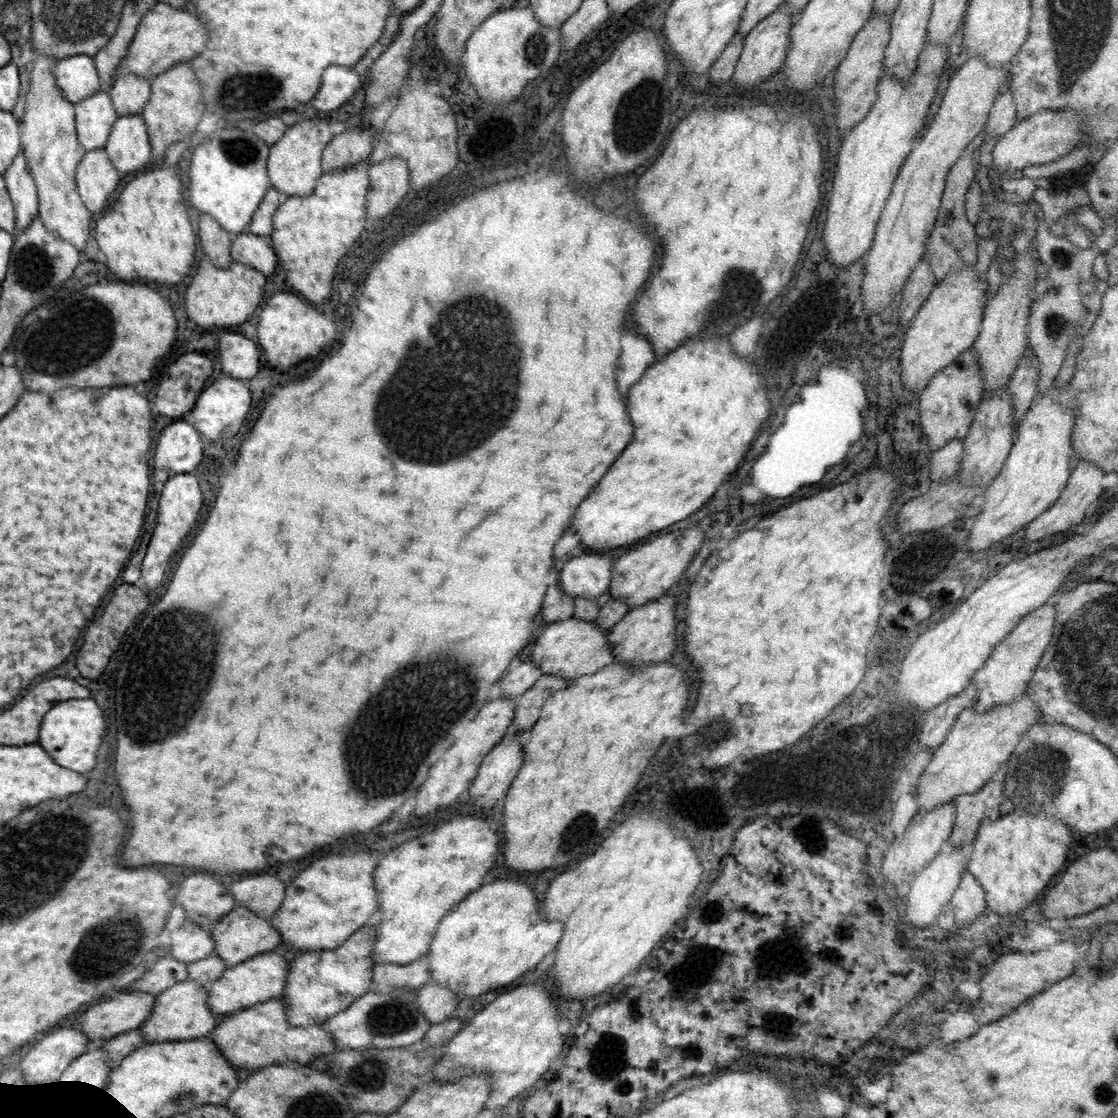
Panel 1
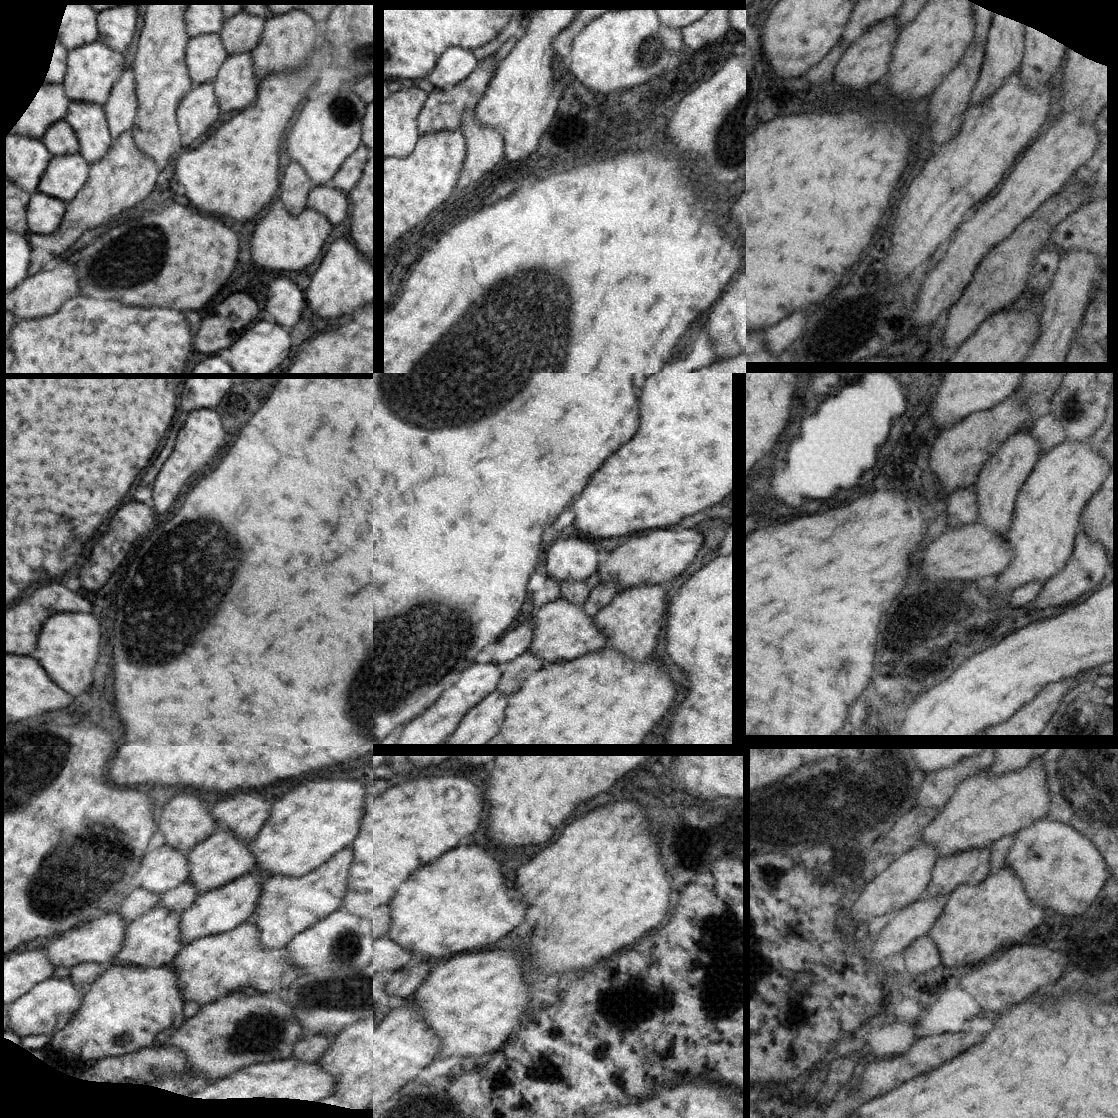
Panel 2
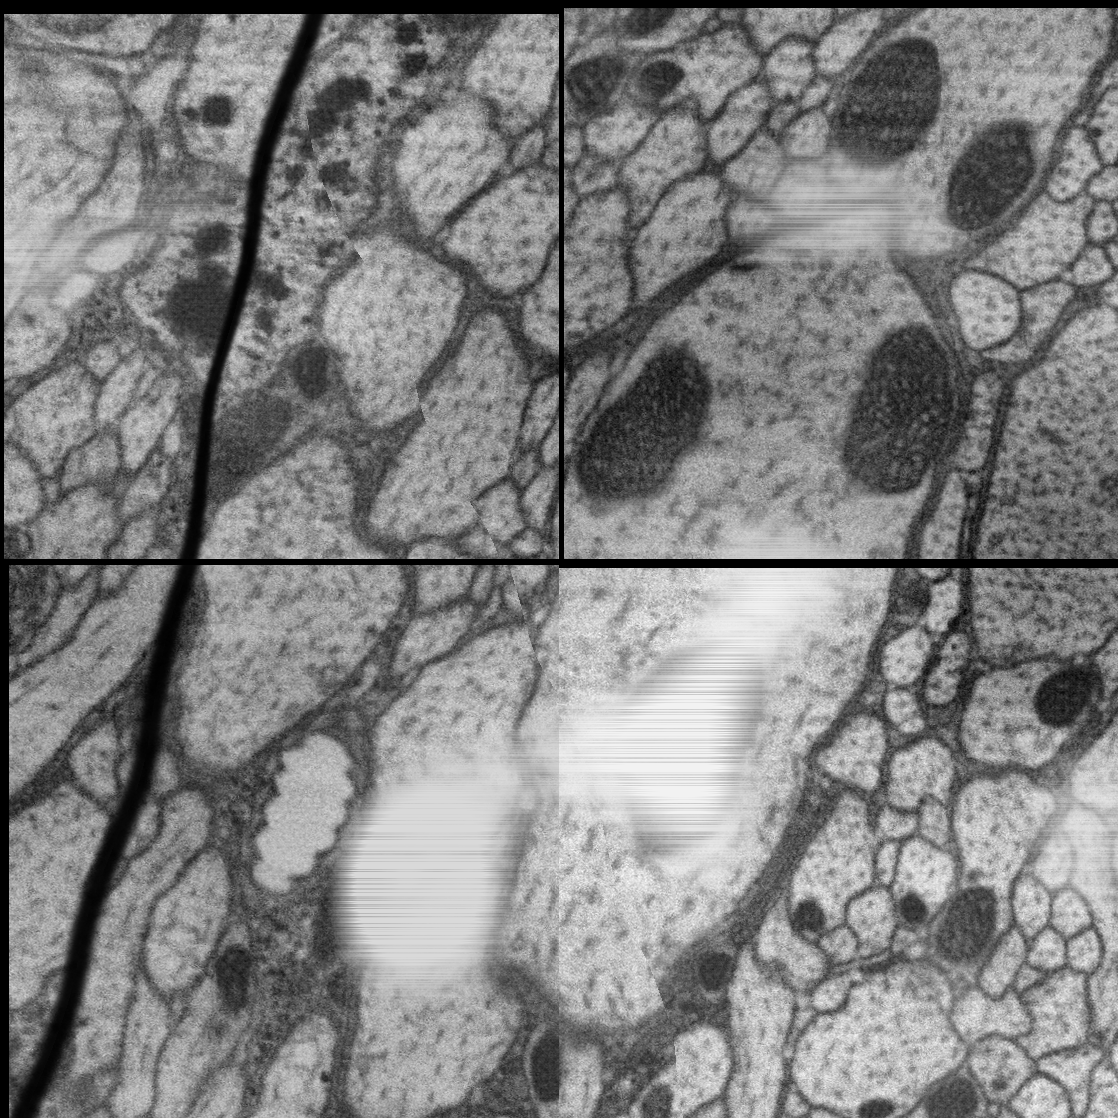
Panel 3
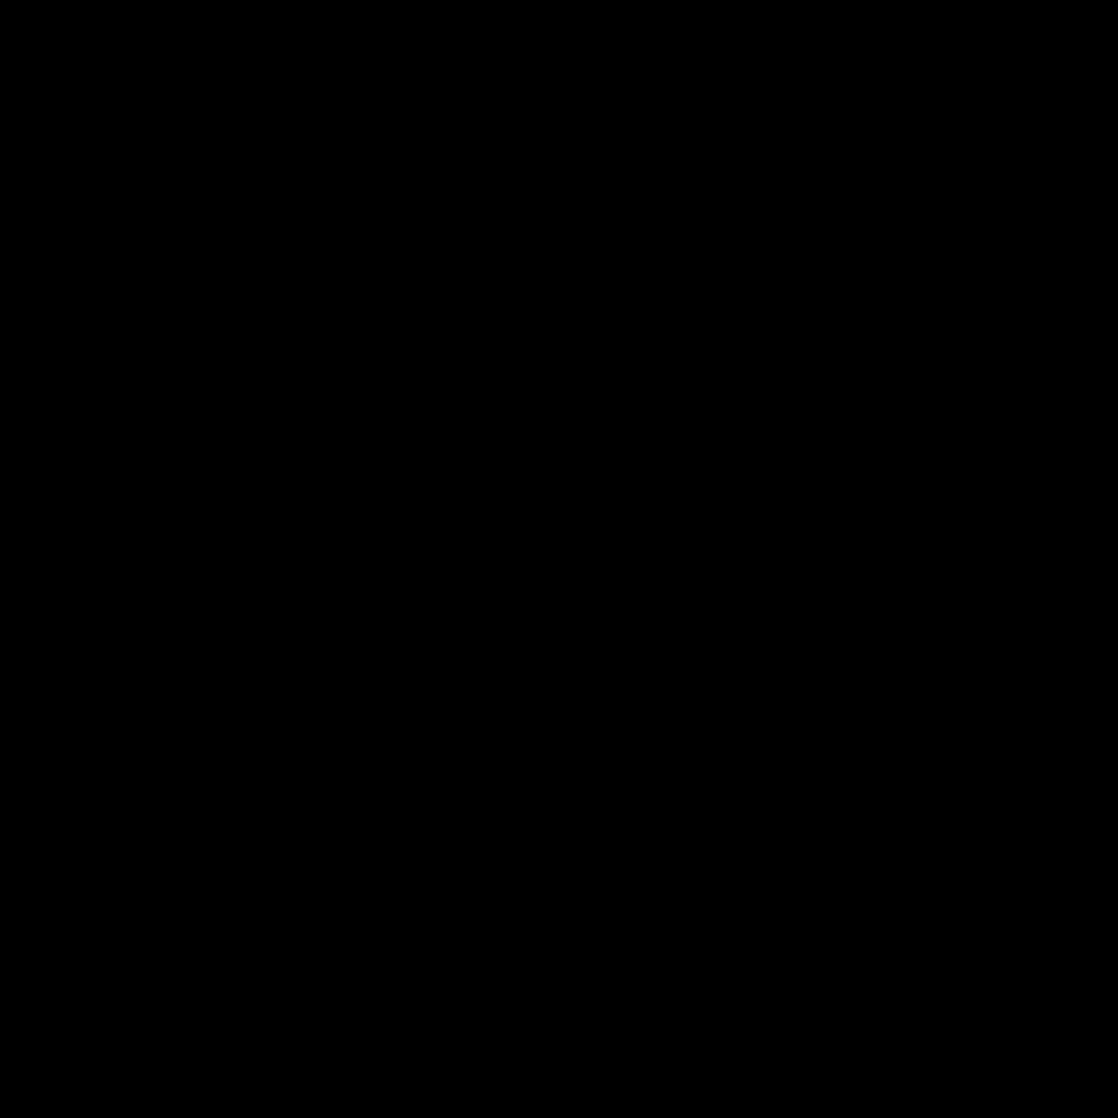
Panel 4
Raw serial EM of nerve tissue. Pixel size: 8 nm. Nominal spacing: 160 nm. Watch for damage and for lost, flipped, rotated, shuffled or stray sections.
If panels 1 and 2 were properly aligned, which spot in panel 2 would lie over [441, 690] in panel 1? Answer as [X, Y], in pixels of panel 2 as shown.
[418, 657]

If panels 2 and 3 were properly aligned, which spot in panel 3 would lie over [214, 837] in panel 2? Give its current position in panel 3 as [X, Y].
[784, 165]

